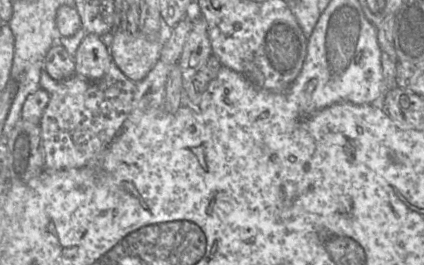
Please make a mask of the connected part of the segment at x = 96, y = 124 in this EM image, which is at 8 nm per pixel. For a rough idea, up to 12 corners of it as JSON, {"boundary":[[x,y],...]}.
{"boundary":[[59,82],[40,120],[45,169],[81,168],[123,128],[136,83]]}

